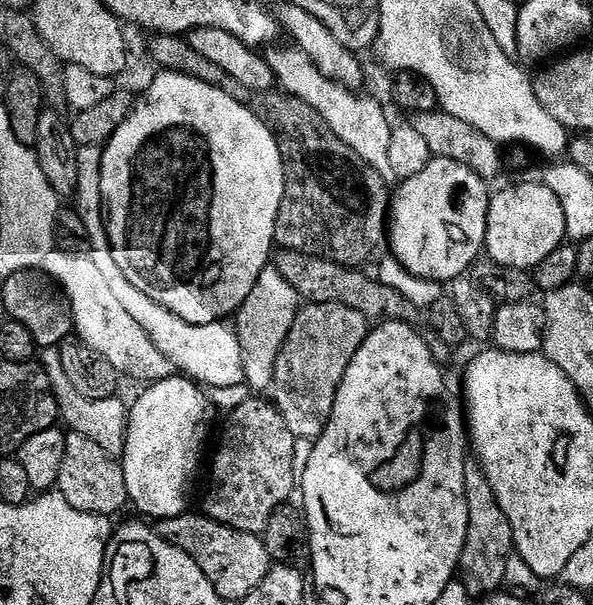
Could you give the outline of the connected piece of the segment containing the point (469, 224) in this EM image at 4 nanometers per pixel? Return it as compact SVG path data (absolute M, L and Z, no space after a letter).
M430 158L427 168L423 168L421 172L415 176L404 179L394 189L391 194L391 205L387 211L387 246L391 249L392 257L399 260L399 264L403 264L403 268L407 268L409 272L420 278L426 278L429 282L440 282L442 284L452 283L453 279L459 278L470 273L474 262L482 257L483 251L481 249L487 245L485 233L487 232L487 216L489 215L489 199L491 197L491 190L488 190L486 179L479 177L474 170L467 168L463 164L459 164L455 160L447 160L446 158Z

